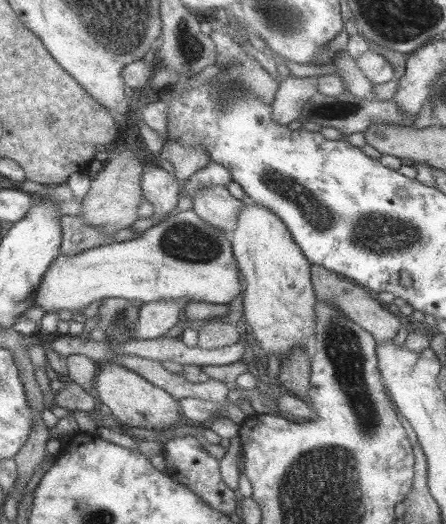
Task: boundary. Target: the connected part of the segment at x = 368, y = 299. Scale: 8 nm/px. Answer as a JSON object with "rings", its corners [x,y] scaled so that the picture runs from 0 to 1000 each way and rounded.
{"rings":[[[706,502],[695,508],[695,517],[697,536],[715,578],[753,582],[769,601],[821,628],[845,655],[868,655],[868,651],[877,655],[883,651],[892,628],[899,624],[895,601],[877,597],[865,582],[832,567],[832,561],[821,552],[803,546],[785,532],[756,529],[747,517],[729,515],[729,511],[706,506]]]}

